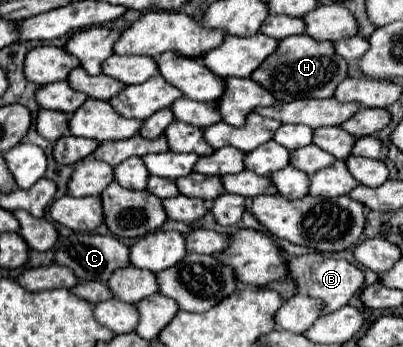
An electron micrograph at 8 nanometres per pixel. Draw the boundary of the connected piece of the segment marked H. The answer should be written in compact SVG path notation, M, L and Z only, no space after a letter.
M291 35L279 41L277 49L265 59L251 75L261 83L277 101L293 99L325 99L331 97L335 87L347 77L347 61L333 51L333 43L315 41L309 35Z

